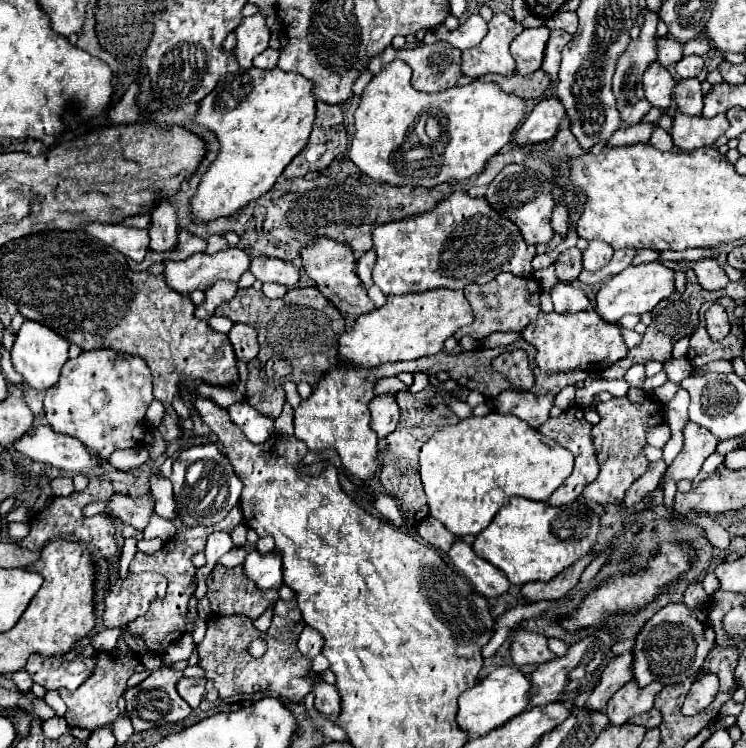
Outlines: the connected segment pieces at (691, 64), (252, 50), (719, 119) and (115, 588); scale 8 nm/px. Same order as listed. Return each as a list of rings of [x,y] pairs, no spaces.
[[[684,56],[674,68],[680,78],[694,78],[704,68],[704,58],[702,56]]]
[[[262,14],[244,18],[242,24],[234,30],[236,46],[232,54],[236,56],[240,68],[252,68],[252,60],[268,48],[270,32]]]
[[[676,112],[674,116],[674,128],[672,138],[674,144],[682,150],[696,150],[702,146],[712,146],[718,136],[722,136],[728,130],[730,122],[726,114],[718,114],[714,118],[704,116],[684,116]]]
[[[156,572],[130,574],[128,580],[116,578],[106,596],[104,626],[126,626],[130,620],[144,616],[156,598],[164,598],[166,578]]]

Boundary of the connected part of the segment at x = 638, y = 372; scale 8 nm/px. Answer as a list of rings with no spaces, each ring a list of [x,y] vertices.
[[[636,364],[632,368],[628,369],[624,380],[634,386],[634,388],[642,388],[644,386],[644,380],[646,380],[646,372],[644,372],[644,364]]]

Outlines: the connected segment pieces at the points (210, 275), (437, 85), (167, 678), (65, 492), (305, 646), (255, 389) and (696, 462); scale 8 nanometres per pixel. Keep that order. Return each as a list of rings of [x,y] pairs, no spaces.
[[[230,246],[228,250],[222,250],[222,252],[216,252],[216,254],[194,254],[186,260],[180,260],[180,262],[164,262],[164,280],[168,282],[170,288],[174,288],[176,292],[184,294],[184,296],[190,296],[194,290],[208,290],[212,284],[216,284],[218,280],[228,280],[228,282],[238,282],[240,276],[248,270],[248,264],[250,264],[250,256],[236,248],[236,246]]]
[[[440,40],[440,42],[434,42],[434,44],[420,44],[420,46],[414,46],[414,48],[402,48],[402,50],[394,50],[392,46],[388,46],[382,56],[376,56],[372,58],[370,62],[370,72],[372,74],[380,74],[382,68],[390,62],[390,60],[404,60],[410,68],[412,68],[412,80],[410,84],[420,90],[420,92],[442,92],[442,90],[448,90],[452,86],[456,86],[456,80],[462,76],[460,72],[460,64],[462,64],[462,58],[460,58],[460,50],[454,48],[452,44]]]
[[[144,654],[142,656],[142,664],[146,668],[150,668],[150,676],[140,682],[138,686],[134,688],[128,688],[124,692],[124,700],[126,700],[126,712],[130,714],[130,720],[132,720],[132,726],[136,732],[140,730],[150,730],[150,728],[158,728],[162,724],[168,724],[168,722],[178,722],[178,720],[184,720],[188,714],[190,714],[190,706],[184,704],[184,700],[180,700],[178,692],[176,692],[176,680],[182,676],[182,672],[176,672],[176,670],[170,670],[170,668],[164,668],[160,658],[158,656],[152,656],[152,654]]]
[[[70,476],[54,478],[54,480],[52,480],[52,492],[54,492],[54,496],[70,496],[70,494],[74,492],[72,478],[70,478]]]
[[[306,626],[298,640],[298,650],[302,652],[302,656],[306,656],[308,660],[314,660],[322,652],[322,646],[324,646],[322,634],[318,630]]]
[[[258,360],[248,362],[248,380],[246,380],[246,402],[254,406],[260,414],[278,418],[282,406],[286,402],[286,392],[280,384],[266,384],[260,378],[260,364]]]
[[[688,422],[684,428],[684,448],[662,474],[662,482],[694,480],[704,460],[716,450],[716,444],[718,444],[716,436],[712,436],[706,428],[700,428],[698,424]]]

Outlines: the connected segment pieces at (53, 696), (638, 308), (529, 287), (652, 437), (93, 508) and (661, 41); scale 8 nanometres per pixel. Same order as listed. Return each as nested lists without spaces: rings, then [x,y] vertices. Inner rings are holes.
[[[52,690],[52,692],[46,692],[44,694],[44,702],[48,704],[48,706],[52,706],[54,710],[56,710],[56,714],[60,717],[64,717],[64,712],[66,712],[67,707],[64,702],[62,702],[62,698],[58,696],[58,692],[56,690]]]
[[[648,262],[638,266],[628,266],[620,274],[612,276],[602,284],[596,294],[596,312],[604,322],[618,322],[624,314],[644,314],[650,312],[660,300],[670,296],[674,290],[674,274],[660,262]]]
[[[510,272],[506,274],[500,274],[496,276],[494,280],[490,280],[488,284],[468,284],[468,288],[464,288],[464,296],[470,306],[472,306],[472,312],[474,312],[474,322],[470,326],[464,326],[460,328],[454,338],[460,340],[462,336],[472,336],[476,340],[482,340],[486,338],[488,334],[492,332],[520,332],[522,328],[526,328],[540,312],[540,302],[538,302],[538,296],[540,296],[540,286],[534,278],[518,278],[518,276],[512,276]],[[486,292],[486,306],[484,306],[484,300],[480,300],[480,294]]]
[[[662,422],[662,424],[654,426],[654,428],[648,428],[648,430],[646,430],[646,436],[648,436],[646,440],[648,440],[650,446],[654,446],[654,448],[664,448],[664,444],[670,440],[670,428],[668,428],[666,422]]]
[[[114,494],[110,500],[100,500],[96,504],[88,504],[84,508],[84,516],[94,516],[100,512],[106,512],[124,524],[132,524],[136,530],[144,530],[148,524],[148,518],[152,514],[152,496],[142,494],[138,498],[134,496],[124,496],[124,494]]]
[[[656,38],[656,52],[658,52],[658,60],[662,66],[670,68],[672,64],[676,64],[682,58],[682,44],[676,44],[674,38]]]

